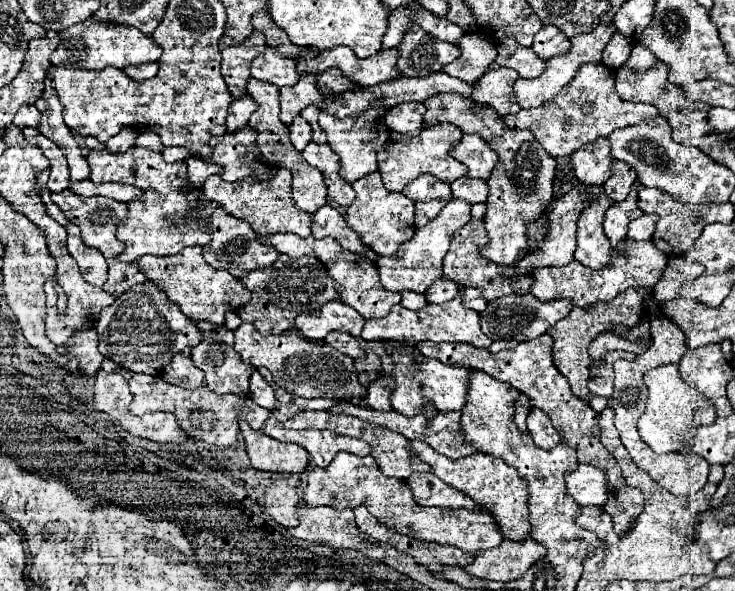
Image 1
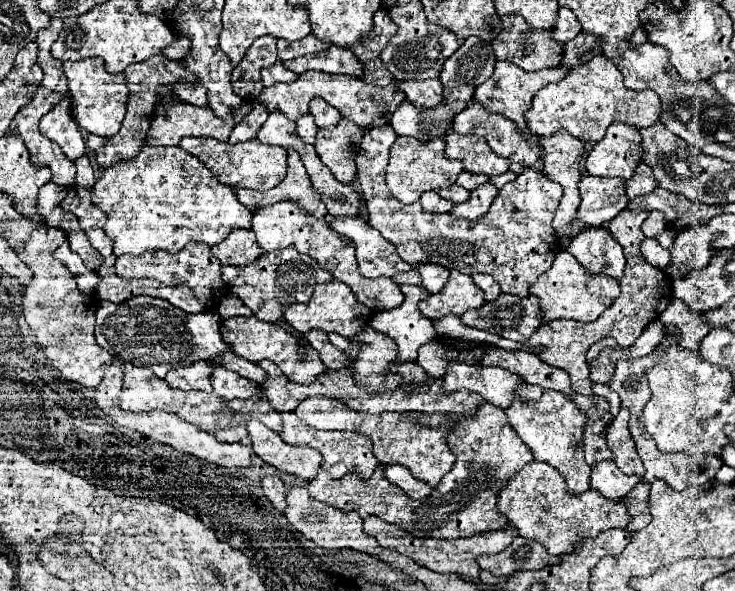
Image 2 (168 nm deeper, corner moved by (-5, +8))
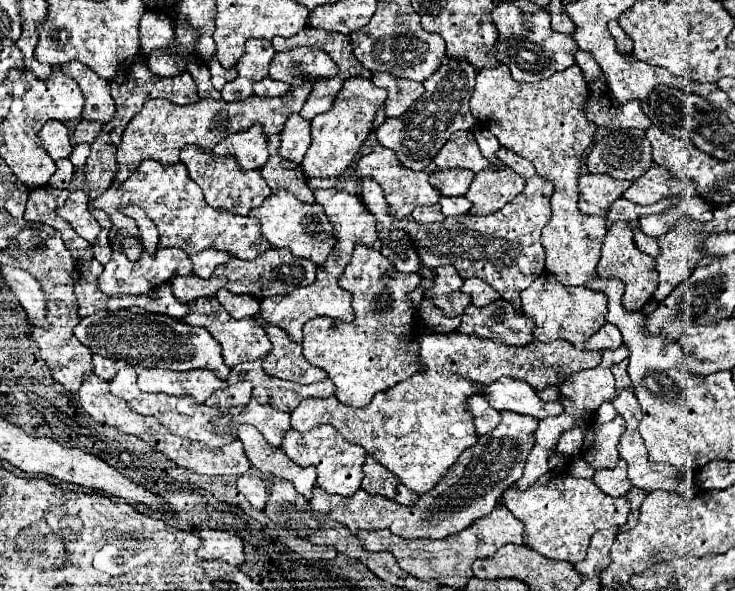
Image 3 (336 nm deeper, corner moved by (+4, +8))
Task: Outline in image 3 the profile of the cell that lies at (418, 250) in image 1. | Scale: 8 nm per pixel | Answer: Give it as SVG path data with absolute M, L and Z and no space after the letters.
M508 166L498 170L480 170L480 174L474 176L474 182L466 196L472 202L470 214L494 214L522 190L524 176L516 174Z

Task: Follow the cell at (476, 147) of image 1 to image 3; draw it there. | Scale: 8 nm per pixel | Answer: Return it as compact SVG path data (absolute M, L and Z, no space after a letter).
M452 132L450 140L442 146L442 150L436 154L434 162L440 170L444 168L466 168L472 172L480 172L484 168L496 170L496 166L486 160L478 148L478 142L474 134L468 132Z

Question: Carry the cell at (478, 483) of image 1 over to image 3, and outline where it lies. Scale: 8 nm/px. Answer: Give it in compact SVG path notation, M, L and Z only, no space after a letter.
M548 472L538 478L526 492L510 488L504 492L506 508L524 524L524 544L546 558L580 562L586 558L586 550L592 534L604 528L626 524L630 504L622 498L604 494L592 478L574 478L568 474Z

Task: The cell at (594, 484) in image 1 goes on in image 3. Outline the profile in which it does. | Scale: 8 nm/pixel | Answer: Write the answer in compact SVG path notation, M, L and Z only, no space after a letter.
M618 460L616 468L596 470L592 480L594 480L594 484L602 492L606 492L610 496L624 496L632 488L632 484L630 484L630 480L626 476L626 464L624 464L624 460Z

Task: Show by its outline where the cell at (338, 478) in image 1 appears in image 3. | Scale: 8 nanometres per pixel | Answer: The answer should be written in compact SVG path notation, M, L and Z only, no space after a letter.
M504 412L502 414L502 422L498 424L498 428L494 428L488 436L480 436L478 442L468 448L458 460L456 464L452 464L452 468L448 470L448 476L444 476L444 480L432 488L430 492L422 494L418 498L418 502L414 506L402 506L390 500L384 500L384 496L372 496L364 490L358 490L354 496L344 498L338 494L328 494L322 488L314 488L314 498L310 502L310 506L314 510L318 510L320 514L340 522L342 526L346 526L352 534L360 532L360 530L390 530L392 534L400 536L400 538L446 538L450 534L462 532L464 528L468 528L470 524L474 524L474 520L478 520L480 516L488 516L488 512L494 510L496 502L500 500L502 492L506 488L510 488L524 470L524 460L530 454L532 446L534 446L534 430L538 426L538 420L532 416L522 416L522 414L514 414L514 412Z

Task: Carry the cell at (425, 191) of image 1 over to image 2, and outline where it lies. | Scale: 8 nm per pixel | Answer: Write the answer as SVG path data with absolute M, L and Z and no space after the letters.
M451 184L449 188L435 188L437 194L445 200L451 200L451 202L465 202L469 198L469 192L465 188L461 188L459 184Z

